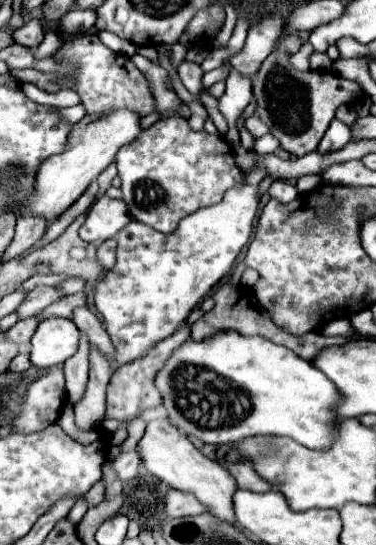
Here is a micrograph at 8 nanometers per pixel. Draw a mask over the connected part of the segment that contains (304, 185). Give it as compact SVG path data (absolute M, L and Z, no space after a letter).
M303 175L303 177L297 179L295 187L297 187L299 193L305 193L305 191L315 189L319 183L321 183L321 175Z

